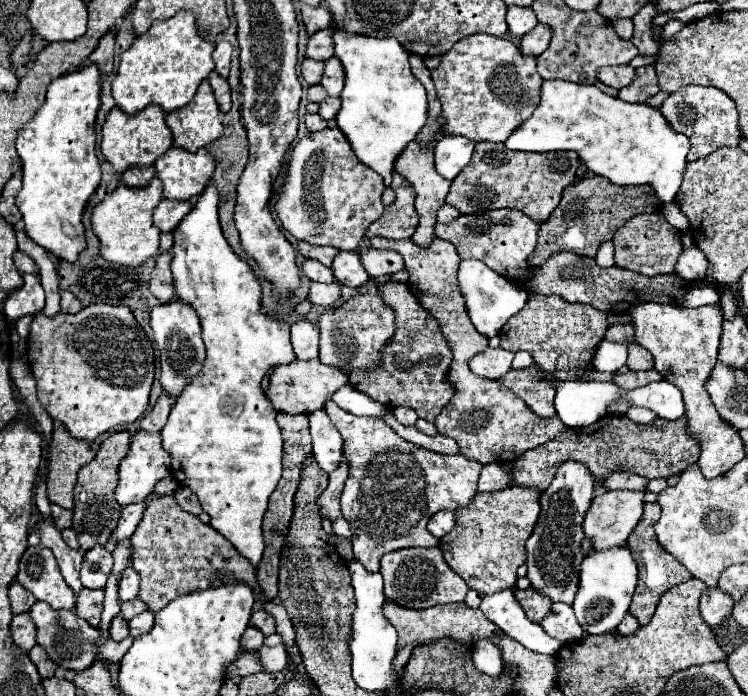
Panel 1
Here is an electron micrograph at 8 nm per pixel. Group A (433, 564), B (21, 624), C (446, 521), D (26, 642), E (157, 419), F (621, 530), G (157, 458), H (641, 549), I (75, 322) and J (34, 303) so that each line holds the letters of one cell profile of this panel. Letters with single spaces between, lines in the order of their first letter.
A
B D
C
E
F
G
H
I
J

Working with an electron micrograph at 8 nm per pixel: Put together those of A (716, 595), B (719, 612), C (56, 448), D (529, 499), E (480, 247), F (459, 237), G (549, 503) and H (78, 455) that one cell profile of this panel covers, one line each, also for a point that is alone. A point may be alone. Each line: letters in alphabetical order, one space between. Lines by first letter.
A B
C H
D
E F
G

